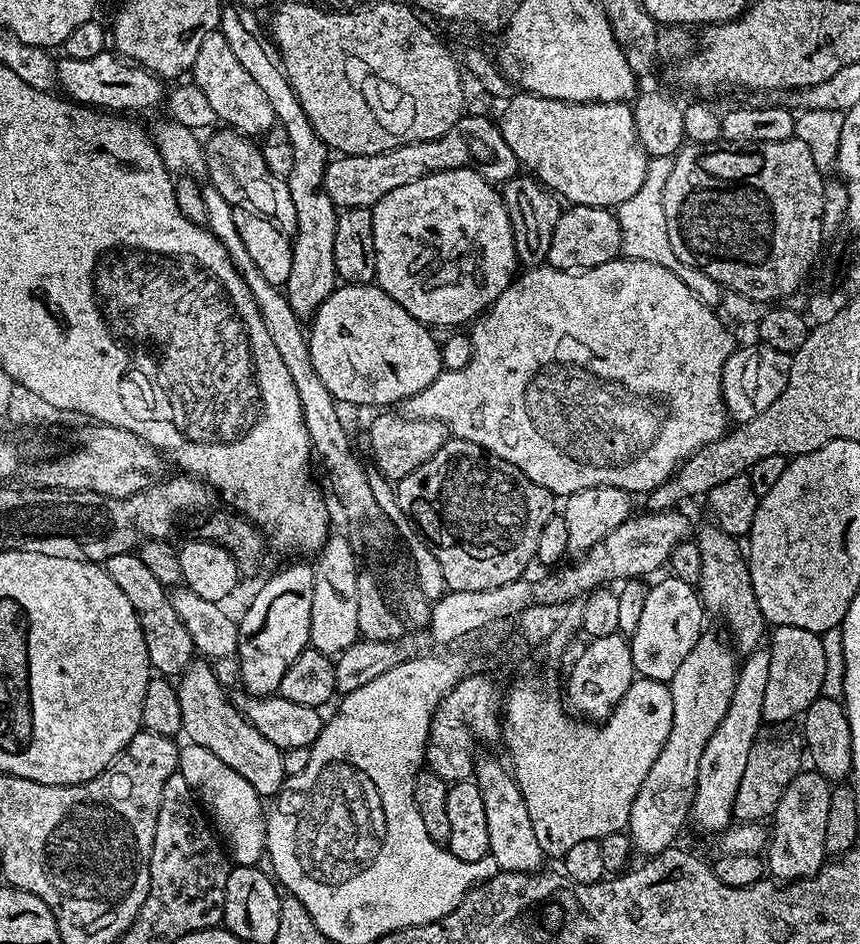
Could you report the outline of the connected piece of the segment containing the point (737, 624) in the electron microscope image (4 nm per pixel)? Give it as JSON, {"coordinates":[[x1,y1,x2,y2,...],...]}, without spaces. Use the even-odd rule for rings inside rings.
{"coordinates":[[709,526,704,528,697,534,696,539,694,536,694,545,699,552,701,558,701,574,698,581,698,595,700,602,704,607,705,613,717,616,726,627,732,631,731,643,735,645,737,649,741,648,741,653,747,654,762,644,765,639,766,621,762,610,758,610,758,602,754,598,754,586,750,582,750,574,748,573,748,562,745,553,738,545,737,537,728,536,721,528,715,526]]}

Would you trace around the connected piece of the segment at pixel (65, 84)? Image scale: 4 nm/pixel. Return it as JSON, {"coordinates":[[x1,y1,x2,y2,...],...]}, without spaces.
{"coordinates":[[109,51,98,53,94,58,79,59,65,55,55,61,56,84,65,97,75,103,91,106,97,110,128,110,124,108,148,108,165,99,166,88,161,77,145,74,129,66,119,55]]}

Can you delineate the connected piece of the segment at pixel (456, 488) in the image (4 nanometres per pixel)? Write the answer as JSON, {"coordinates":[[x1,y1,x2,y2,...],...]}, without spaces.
{"coordinates":[[449,438,434,458,418,466,418,470,410,470,410,474,395,481,394,487,402,514,412,519,417,532,432,547,434,558,438,558,444,587,449,592,490,590,521,579,527,573,524,571,528,563,536,560,542,526,558,512,557,497,546,486,530,482,530,478,510,462,492,455,474,442,459,438]]}

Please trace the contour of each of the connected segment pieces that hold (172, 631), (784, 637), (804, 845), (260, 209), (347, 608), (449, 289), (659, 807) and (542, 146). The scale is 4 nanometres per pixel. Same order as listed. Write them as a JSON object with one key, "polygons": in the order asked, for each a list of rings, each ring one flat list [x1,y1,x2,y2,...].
{"polygons":[[[135,551,114,554,109,560,103,561,102,567,106,574,110,574,118,590,126,594,130,606,134,606,138,626,142,626,142,638,146,638,146,654,153,669,165,678,179,677,194,649,190,634,186,634,183,626,176,621,176,615,172,612,172,606,166,599,166,592,160,581,154,578,154,574,150,574,146,562,142,562,142,558]],[[777,625,771,631,768,638,770,669,761,710,765,723,780,724,794,717,797,719,822,695,826,655,821,637,819,632,796,626]],[[801,770,789,785,786,786,783,794,780,796,780,801,777,804,774,813,774,821,776,825,773,826,770,844,774,847,767,849,766,868,769,873,772,872,776,876,784,876,780,878,807,878,815,874,818,869,826,862,826,853,824,847,826,846,826,818,830,811,830,794,832,793,833,785,822,775,822,773,815,770]],[[222,128,207,141,203,141,204,166,207,183,220,194,227,204,247,205,259,216,267,216,284,231,291,233,294,228,294,202,290,198,287,183,275,177,265,162,263,151,249,137,235,129]],[[332,534,328,537,324,561,314,572,312,605,310,606,310,644,322,654,336,658,340,653,361,639,358,630,358,594,356,593,357,553,344,536]],[[469,168,432,172,426,178,418,178,418,182,406,182,406,186,390,190,390,194,373,204,371,210,376,251,375,283,390,294,398,306,426,325,467,325,475,321,481,313,491,309,492,303,517,275,518,261,504,197,497,185]],[[701,635,694,650,686,654,682,666,678,666,670,681,672,732,650,766,626,818,631,847,636,852,640,851,641,857,659,856,667,848,673,847,677,843,676,835,684,824,684,818,686,822,689,817,696,789,698,760,706,747,707,739,726,714,736,682,738,660,732,657,733,649,725,644,716,636]],[[516,94,516,97,505,106,504,113,501,114,500,120,498,119,498,127,500,129,500,136,506,142,506,146,510,146,510,150,514,150,514,154,520,160,521,165,523,165,525,169,529,168,529,170,533,172,531,175,535,177,545,189,551,190,557,197,565,196,565,198,569,200,567,203,572,206,581,204,582,206,594,206,595,208,615,209,617,205,625,202,632,194,635,194,647,172,649,157,644,155,644,149,636,142,632,110,631,107,624,102,619,104,567,104,561,100,550,100,548,98,542,98,541,96]]]}

